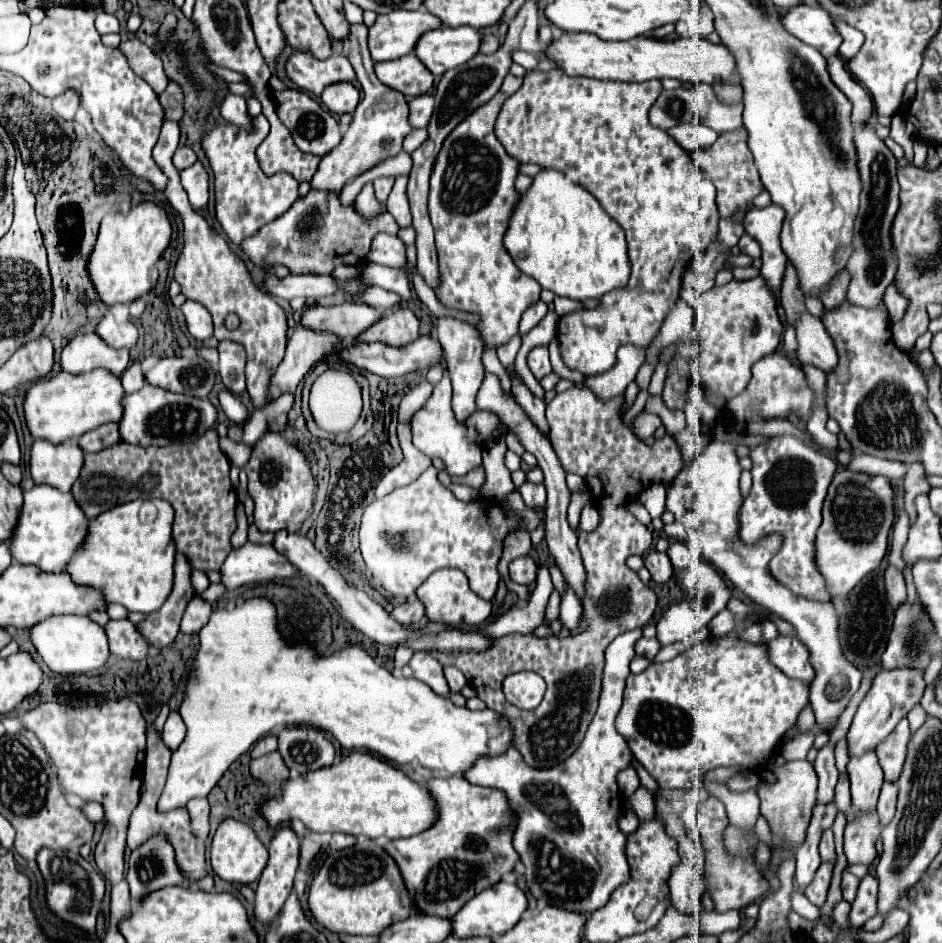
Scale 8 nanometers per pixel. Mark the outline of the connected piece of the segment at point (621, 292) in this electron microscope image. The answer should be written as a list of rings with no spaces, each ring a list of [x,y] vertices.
[[[528,71],[524,85],[512,93],[496,121],[496,137],[504,149],[520,163],[538,163],[544,169],[562,171],[568,179],[590,191],[602,209],[618,221],[626,233],[628,257],[632,273],[622,289],[614,289],[602,297],[598,309],[584,309],[570,313],[558,321],[558,345],[566,367],[584,375],[604,373],[614,367],[616,351],[622,345],[640,345],[648,349],[658,335],[666,315],[670,313],[670,299],[664,293],[666,281],[680,253],[692,247],[692,243],[710,243],[718,231],[716,189],[690,161],[690,155],[680,149],[666,131],[656,129],[648,121],[648,109],[660,95],[662,85],[658,79],[630,83],[630,81],[598,81],[590,77],[570,77],[556,71]]]

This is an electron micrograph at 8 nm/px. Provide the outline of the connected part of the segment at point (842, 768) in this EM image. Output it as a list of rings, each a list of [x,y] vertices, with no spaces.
[[[842,739],[836,745],[836,767],[842,775],[846,775],[846,765],[848,765],[848,751],[846,751],[846,739]]]

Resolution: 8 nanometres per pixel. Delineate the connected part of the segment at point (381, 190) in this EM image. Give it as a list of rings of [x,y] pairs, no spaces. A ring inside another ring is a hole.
[[[380,177],[380,179],[374,179],[374,191],[376,191],[378,201],[382,201],[382,205],[386,203],[388,193],[392,191],[392,185],[394,185],[394,179],[392,179],[392,177]]]

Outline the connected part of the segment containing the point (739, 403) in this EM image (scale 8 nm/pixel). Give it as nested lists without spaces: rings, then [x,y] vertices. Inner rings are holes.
[[[776,351],[772,355],[766,355],[762,361],[754,363],[752,381],[748,383],[744,393],[740,393],[738,397],[728,401],[726,411],[730,417],[736,419],[734,423],[746,423],[746,417],[750,417],[750,415],[760,415],[760,417],[772,419],[772,417],[792,415],[792,413],[796,413],[800,420],[807,422],[810,411],[812,411],[812,407],[810,407],[812,399],[814,399],[814,393],[810,393],[802,367],[792,363],[788,355]]]

